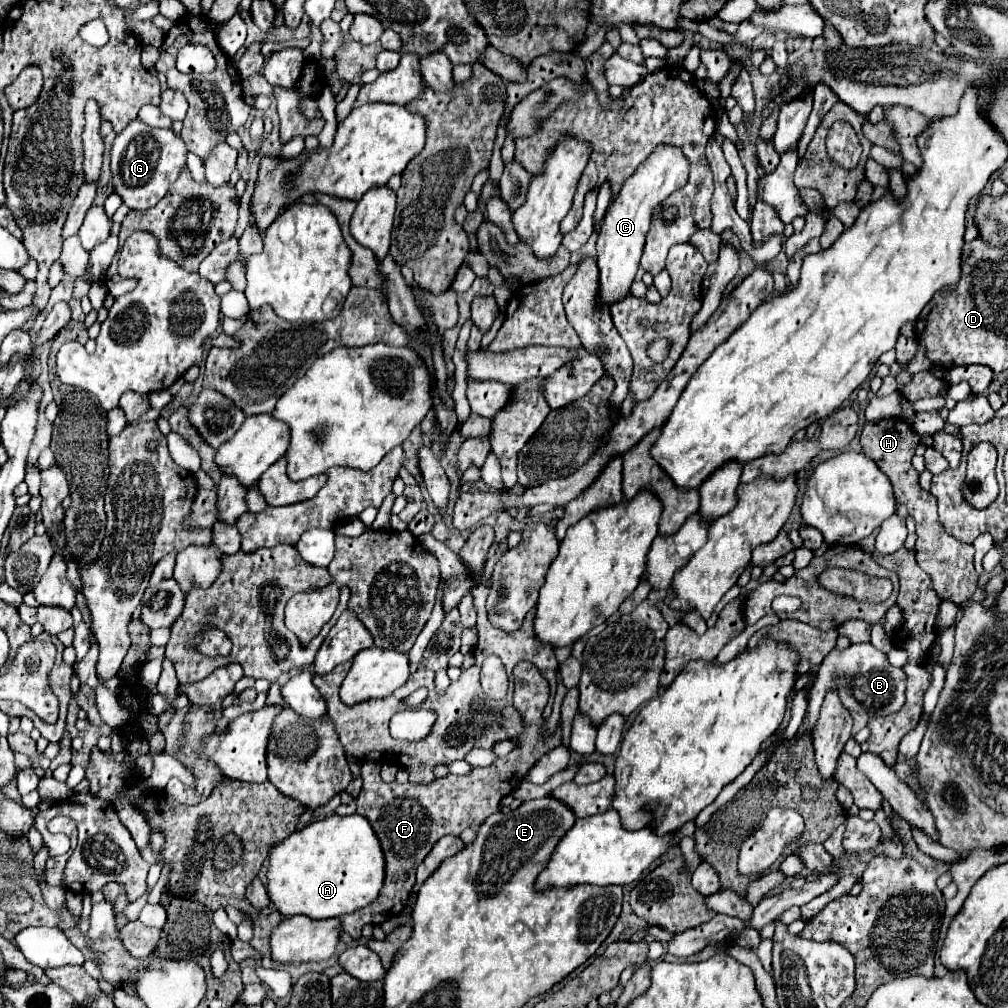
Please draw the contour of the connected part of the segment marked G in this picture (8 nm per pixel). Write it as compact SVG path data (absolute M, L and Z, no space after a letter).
M136 119L116 137L110 151L114 191L130 209L150 209L170 191L170 185L186 167L186 157L188 147L172 129L154 129Z

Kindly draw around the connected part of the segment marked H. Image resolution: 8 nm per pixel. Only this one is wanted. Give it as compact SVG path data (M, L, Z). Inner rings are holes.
M898 417L866 421L862 435L860 435L864 455L874 459L878 463L878 467L890 477L894 491L896 491L898 505L906 505L908 513L916 521L916 535L918 535L916 563L922 567L924 573L930 575L932 587L942 601L952 601L956 605L964 605L966 601L970 601L970 597L976 589L976 583L978 583L978 573L974 571L974 547L950 537L942 529L942 525L938 521L938 513L936 513L934 495L920 487L918 471L912 467L912 457L914 457L918 441L920 441L920 437L912 431L912 425Z

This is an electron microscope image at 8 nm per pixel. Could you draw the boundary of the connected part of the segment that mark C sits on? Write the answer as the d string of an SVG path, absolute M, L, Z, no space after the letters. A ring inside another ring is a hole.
M662 143L634 171L634 175L626 179L622 189L612 199L602 219L600 235L596 243L598 269L602 281L602 301L606 301L608 305L610 301L618 301L618 297L624 297L628 293L640 265L646 233L650 231L650 223L652 223L652 213L670 193L674 193L676 189L688 183L688 171L690 171L690 161L682 153L682 149L676 145Z

